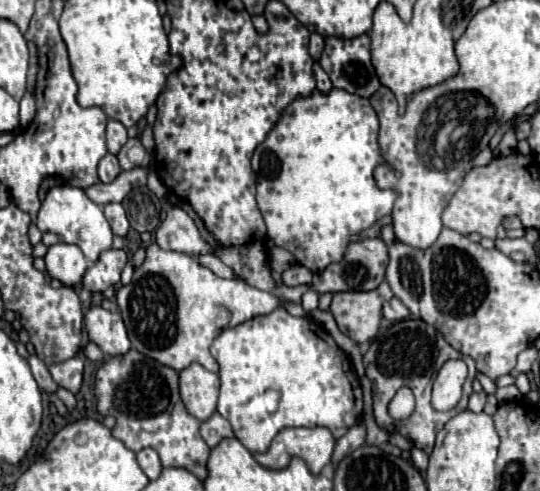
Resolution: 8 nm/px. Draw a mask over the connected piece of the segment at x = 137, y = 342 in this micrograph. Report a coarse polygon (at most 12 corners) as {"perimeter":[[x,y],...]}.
{"perimeter":[[149,244],[117,304],[135,350],[219,364],[219,332],[277,298]]}

